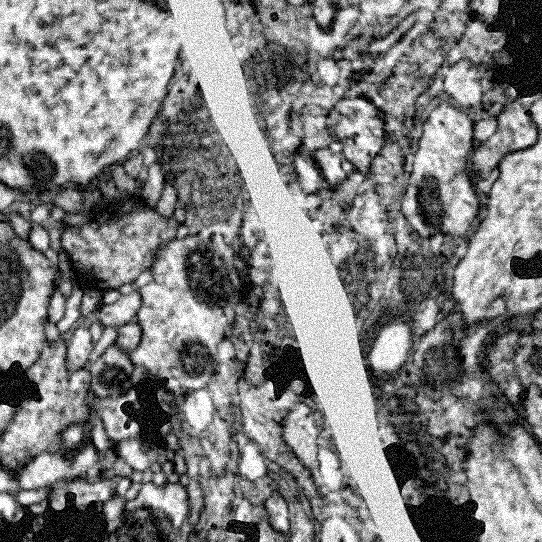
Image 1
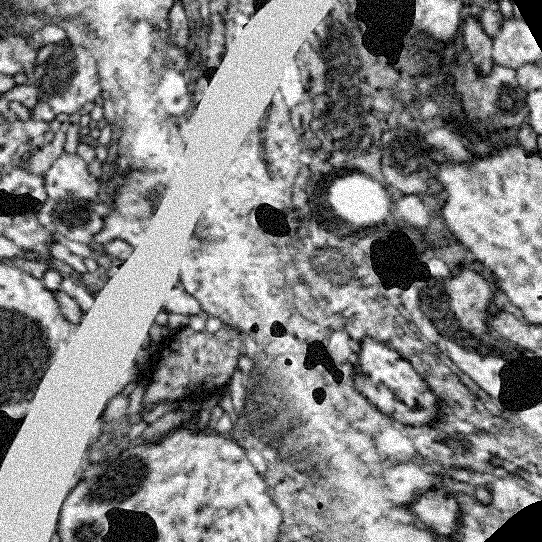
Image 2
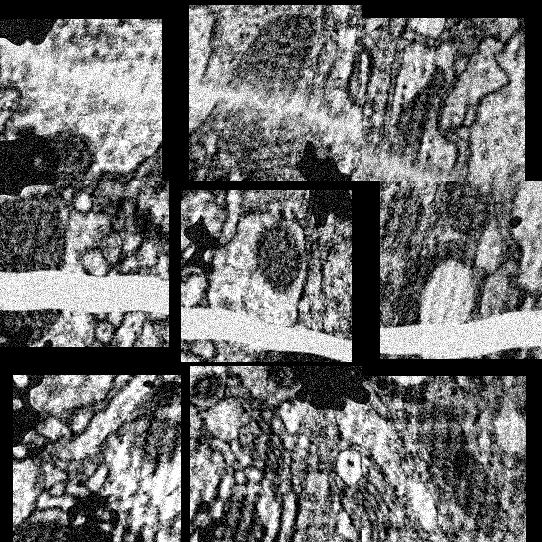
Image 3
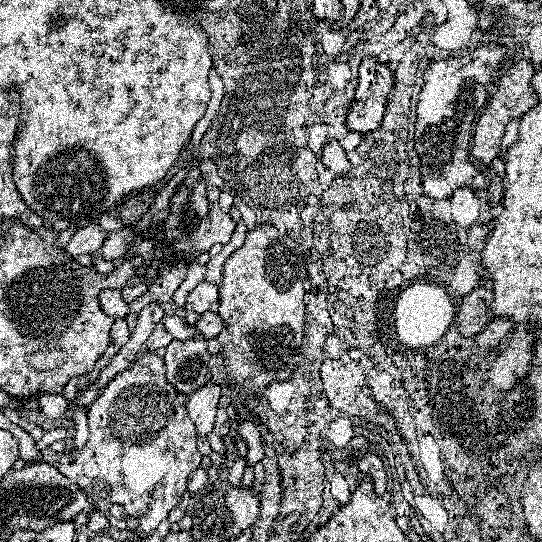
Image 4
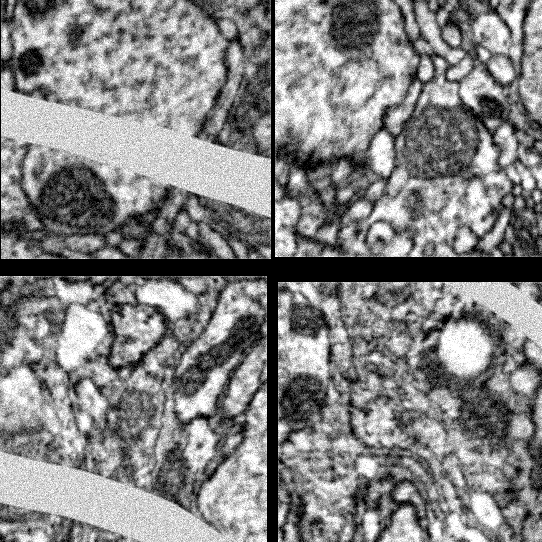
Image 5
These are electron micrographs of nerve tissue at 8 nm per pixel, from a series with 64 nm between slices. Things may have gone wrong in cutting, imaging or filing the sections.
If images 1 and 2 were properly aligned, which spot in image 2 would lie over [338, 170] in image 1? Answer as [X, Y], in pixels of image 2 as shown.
[340, 341]

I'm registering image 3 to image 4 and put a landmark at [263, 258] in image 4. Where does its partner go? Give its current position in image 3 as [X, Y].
[258, 254]

